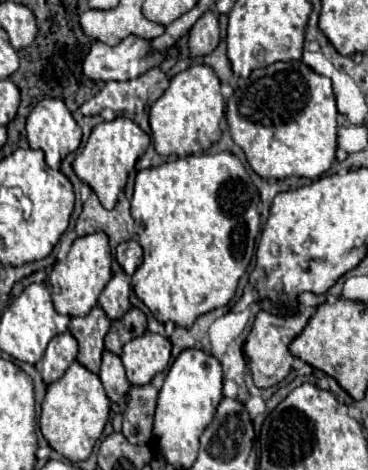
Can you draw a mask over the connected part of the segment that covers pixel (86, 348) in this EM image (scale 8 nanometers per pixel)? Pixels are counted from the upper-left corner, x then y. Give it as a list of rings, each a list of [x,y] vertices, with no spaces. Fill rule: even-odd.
[[[94,307],[86,317],[74,317],[68,325],[68,333],[78,341],[76,361],[92,373],[100,371],[100,357],[108,329],[110,319],[100,307]]]

